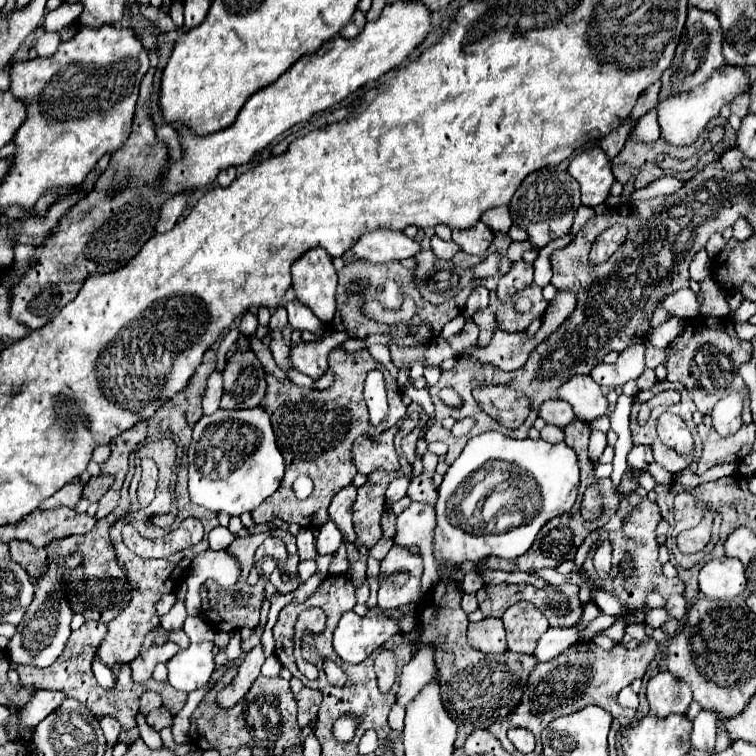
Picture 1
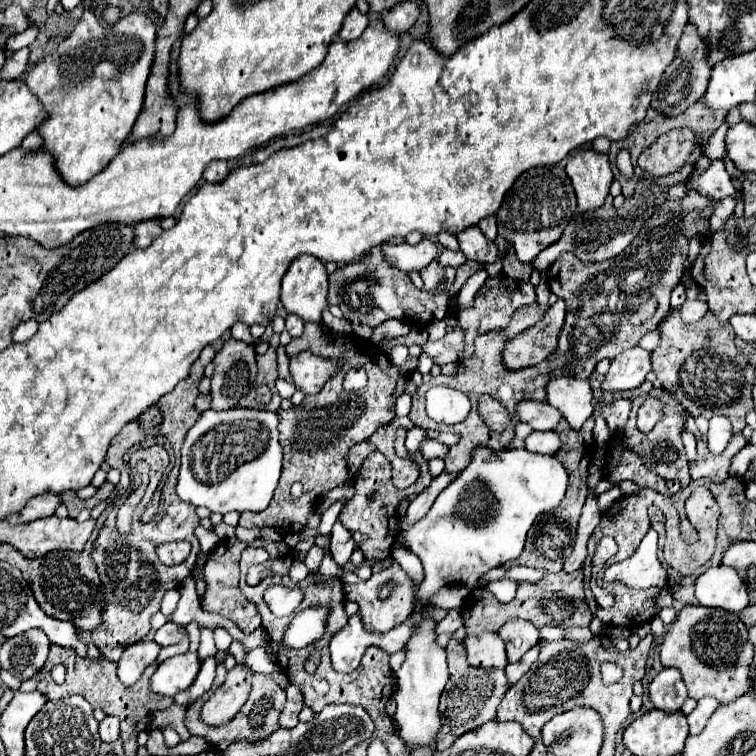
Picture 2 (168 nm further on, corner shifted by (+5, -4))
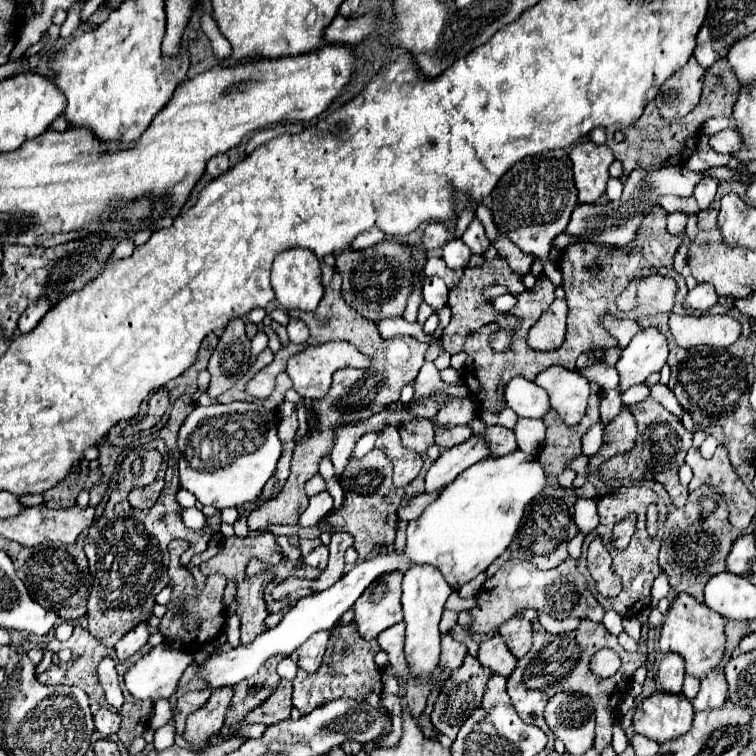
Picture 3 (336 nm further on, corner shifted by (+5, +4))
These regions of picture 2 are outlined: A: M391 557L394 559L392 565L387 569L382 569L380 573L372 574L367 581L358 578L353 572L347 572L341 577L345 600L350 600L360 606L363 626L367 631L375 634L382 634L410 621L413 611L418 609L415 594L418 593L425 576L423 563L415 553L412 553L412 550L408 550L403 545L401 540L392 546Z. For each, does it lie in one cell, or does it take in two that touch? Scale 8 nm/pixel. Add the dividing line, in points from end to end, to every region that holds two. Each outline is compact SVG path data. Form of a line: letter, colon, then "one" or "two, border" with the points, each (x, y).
A: two, border (394, 560), (406, 574), (418, 588)

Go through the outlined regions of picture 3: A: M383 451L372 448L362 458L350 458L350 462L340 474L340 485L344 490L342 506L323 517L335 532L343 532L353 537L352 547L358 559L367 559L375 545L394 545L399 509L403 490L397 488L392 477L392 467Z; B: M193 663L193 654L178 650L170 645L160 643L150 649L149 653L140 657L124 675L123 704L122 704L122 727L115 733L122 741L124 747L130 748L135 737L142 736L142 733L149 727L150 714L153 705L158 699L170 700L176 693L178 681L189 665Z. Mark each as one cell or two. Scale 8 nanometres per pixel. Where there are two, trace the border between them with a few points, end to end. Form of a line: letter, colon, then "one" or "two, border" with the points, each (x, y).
A: one
B: two, border (126, 688), (136, 698), (150, 699), (153, 702)

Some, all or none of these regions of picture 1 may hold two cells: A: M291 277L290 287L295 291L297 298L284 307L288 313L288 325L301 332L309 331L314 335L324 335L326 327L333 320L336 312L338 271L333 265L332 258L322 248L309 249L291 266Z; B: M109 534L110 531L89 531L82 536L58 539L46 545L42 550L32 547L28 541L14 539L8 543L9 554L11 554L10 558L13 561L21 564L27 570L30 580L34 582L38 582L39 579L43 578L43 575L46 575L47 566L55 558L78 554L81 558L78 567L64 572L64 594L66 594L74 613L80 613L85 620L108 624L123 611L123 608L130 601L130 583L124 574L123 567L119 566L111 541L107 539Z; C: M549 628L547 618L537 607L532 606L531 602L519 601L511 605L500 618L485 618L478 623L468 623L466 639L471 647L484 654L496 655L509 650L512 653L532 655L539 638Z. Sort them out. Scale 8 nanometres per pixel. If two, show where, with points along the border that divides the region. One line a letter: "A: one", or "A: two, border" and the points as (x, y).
A: two, border (296, 299), (302, 302), (327, 325)
B: one
C: two, border (500, 617), (505, 633), (508, 649)

